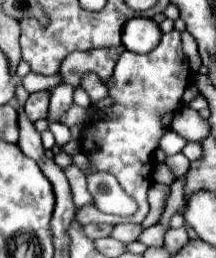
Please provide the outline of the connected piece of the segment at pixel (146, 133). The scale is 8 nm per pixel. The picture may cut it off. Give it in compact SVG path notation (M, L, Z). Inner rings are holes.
M175 29L163 35L161 43L145 55L131 51L121 53L111 83L107 83L109 97L113 97L115 105L111 107L111 113L107 115L105 121L87 127L81 139L81 151L87 155L91 169L109 171L119 181L123 191L135 199L139 209L131 217L119 217L119 215L101 213L97 207L91 205L77 211L79 223L119 225L119 223L141 223L145 219L149 211L147 189L151 187L151 171L155 165L153 151L157 149L161 135L167 129L171 129L171 119L181 107L181 95L189 85L189 81L191 81L189 61L181 49L181 33Z

